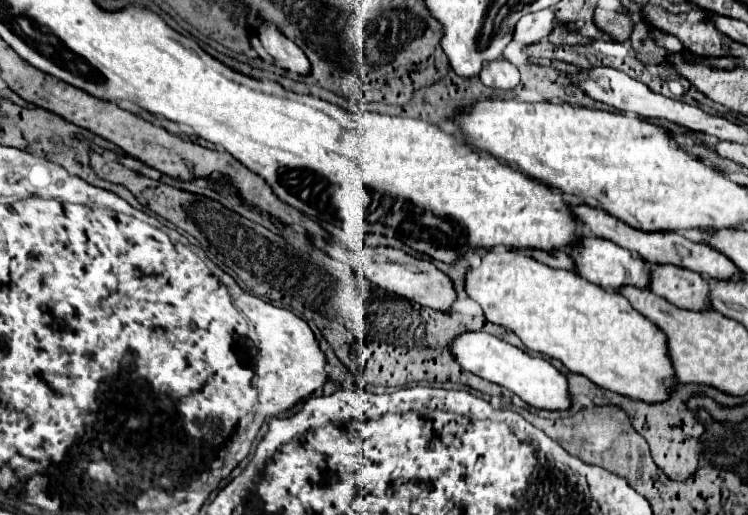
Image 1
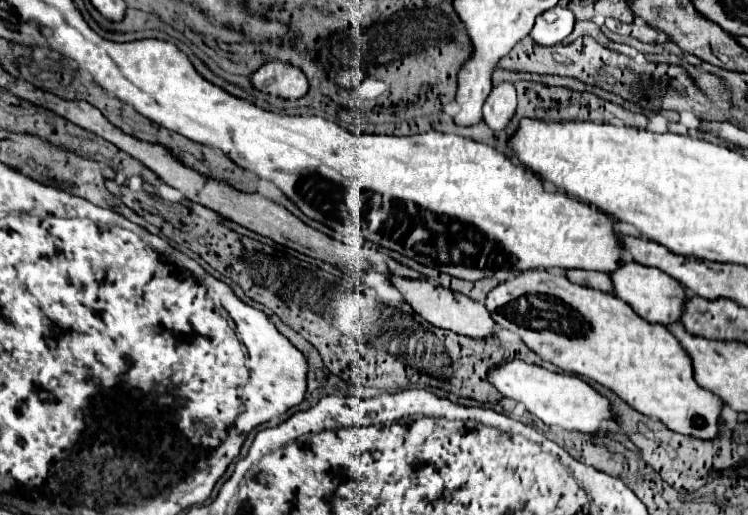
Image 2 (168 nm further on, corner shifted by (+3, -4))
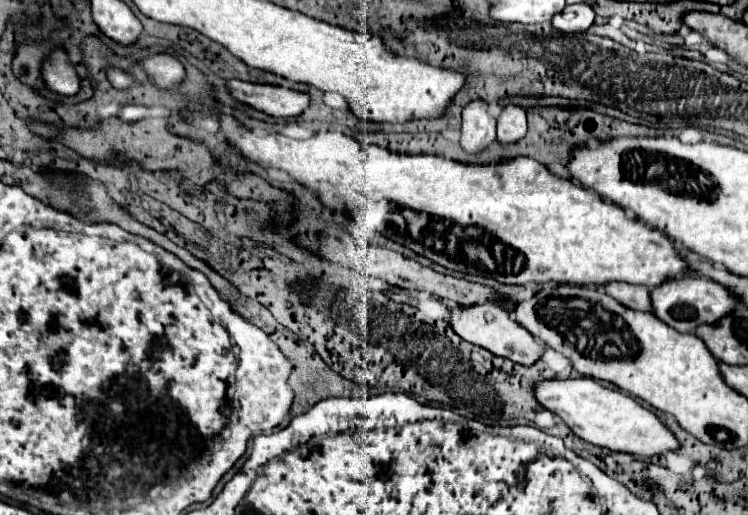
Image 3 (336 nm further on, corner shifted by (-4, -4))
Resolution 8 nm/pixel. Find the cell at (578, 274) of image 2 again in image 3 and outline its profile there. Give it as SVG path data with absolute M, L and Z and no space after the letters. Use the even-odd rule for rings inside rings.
M618 282L618 284L604 286L604 290L606 290L606 294L616 298L620 304L624 304L630 310L654 312L652 300L650 300L650 290L646 290L644 286L630 286L630 284Z

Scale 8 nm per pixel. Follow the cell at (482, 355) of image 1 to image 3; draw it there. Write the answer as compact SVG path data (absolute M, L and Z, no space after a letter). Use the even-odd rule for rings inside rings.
M594 378L540 382L536 398L546 410L558 414L578 438L594 446L636 456L662 456L680 448L676 436L652 410L640 406L634 398L622 392L604 388Z

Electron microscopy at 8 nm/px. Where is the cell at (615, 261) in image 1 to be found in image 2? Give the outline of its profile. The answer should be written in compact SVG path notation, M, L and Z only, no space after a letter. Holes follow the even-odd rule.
M625 260L619 262L617 270L613 270L609 274L611 282L613 282L613 294L617 298L621 298L623 302L627 302L639 316L643 316L645 320L651 322L661 322L661 324L669 324L679 320L681 314L681 306L687 298L685 290L679 286L679 282L675 282L669 274L665 274L659 268L651 268L651 266L643 266L639 262L633 260Z

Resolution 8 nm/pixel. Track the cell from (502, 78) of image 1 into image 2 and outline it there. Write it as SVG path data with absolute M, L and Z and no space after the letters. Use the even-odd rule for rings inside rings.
M501 82L491 90L483 104L483 120L493 130L503 130L515 112L515 86L511 82Z

